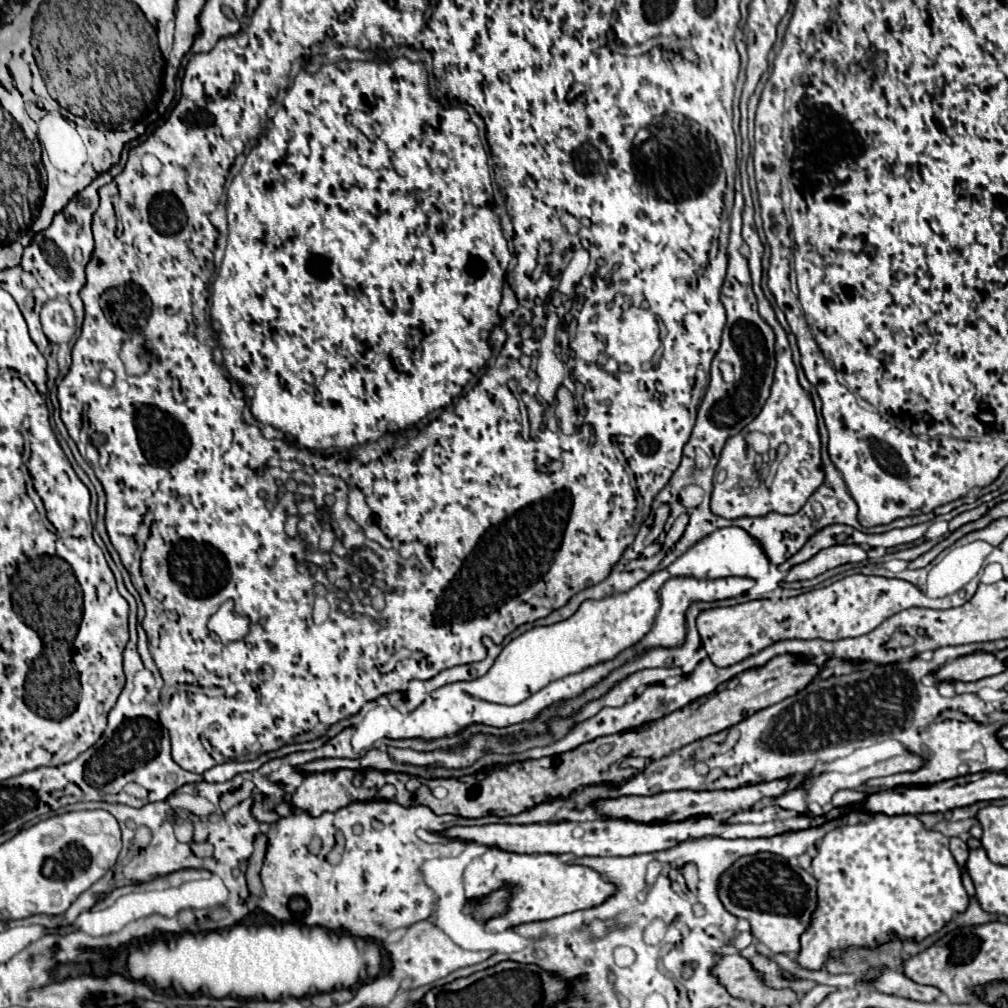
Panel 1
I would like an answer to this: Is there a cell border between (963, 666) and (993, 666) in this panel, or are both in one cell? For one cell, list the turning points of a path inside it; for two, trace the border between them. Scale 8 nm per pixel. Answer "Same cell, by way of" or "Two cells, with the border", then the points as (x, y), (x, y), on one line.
Same cell, by way of (979, 671)

